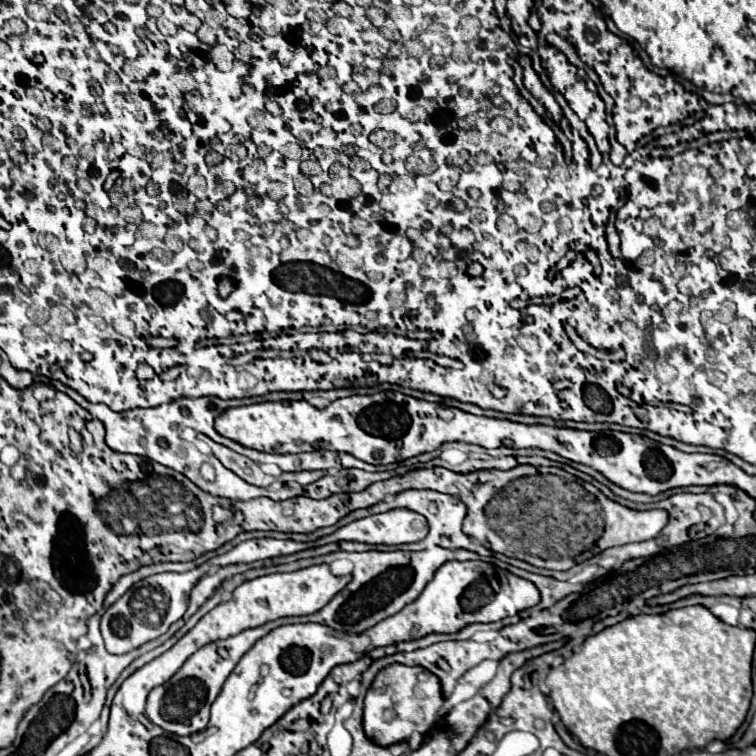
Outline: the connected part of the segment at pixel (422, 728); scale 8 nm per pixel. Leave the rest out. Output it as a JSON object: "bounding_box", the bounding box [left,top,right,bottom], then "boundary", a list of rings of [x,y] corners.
{"bounding_box":[364,663,442,745],"boundary":[[[394,663],[382,669],[368,689],[368,695],[364,699],[364,731],[378,745],[406,741],[414,731],[430,733],[438,727],[436,711],[440,709],[442,701],[440,683],[432,673],[422,667],[406,667]]]}

